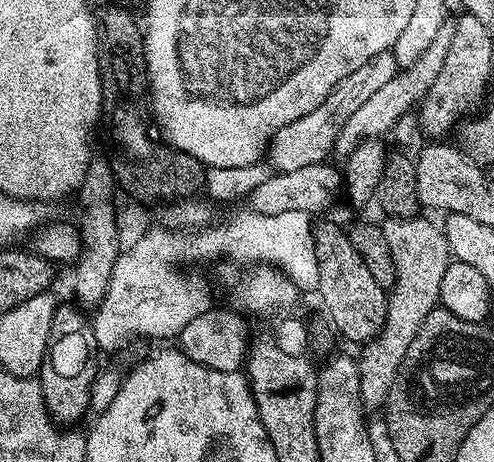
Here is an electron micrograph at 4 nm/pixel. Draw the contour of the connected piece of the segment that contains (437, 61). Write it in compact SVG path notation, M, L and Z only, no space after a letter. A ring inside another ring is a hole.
M445 22L441 29L438 29L432 44L425 53L422 53L422 56L418 57L418 61L413 66L398 71L390 81L386 81L385 85L382 85L373 96L366 100L365 104L346 121L346 124L339 131L333 147L336 157L345 159L358 144L367 139L381 138L391 132L392 127L400 120L401 116L409 114L424 99L425 93L430 88L437 86L441 71L445 67L446 57L449 56L450 45L453 44L455 33L455 24Z

